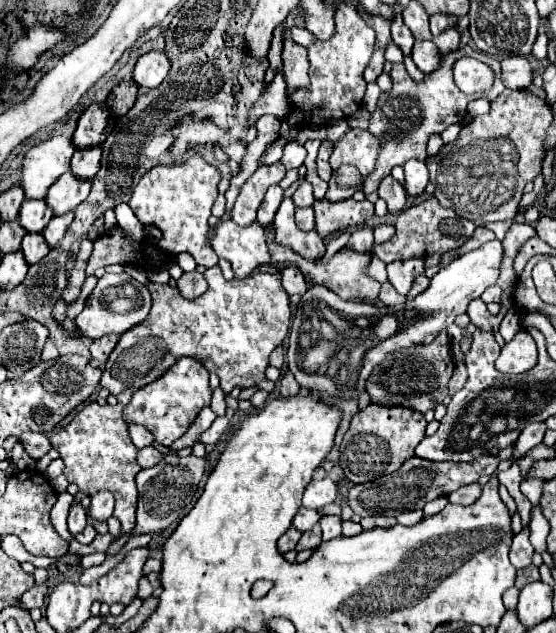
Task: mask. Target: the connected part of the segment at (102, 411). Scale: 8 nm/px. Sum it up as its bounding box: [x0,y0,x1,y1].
[51,390,141,534]

